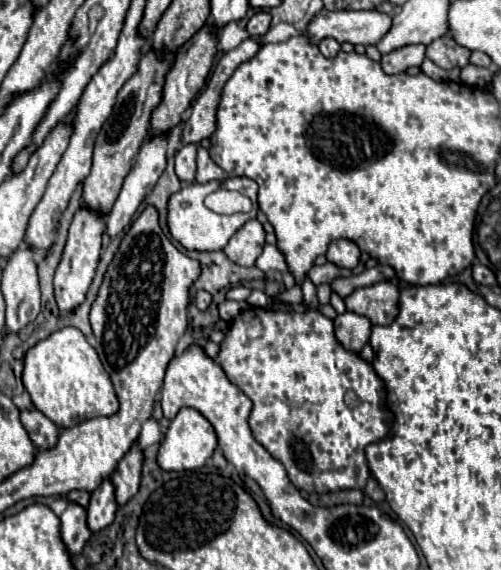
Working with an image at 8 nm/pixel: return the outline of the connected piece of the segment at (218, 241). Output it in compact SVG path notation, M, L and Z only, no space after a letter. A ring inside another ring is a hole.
M226 178L222 182L218 180L212 180L208 184L198 184L198 182L192 182L192 184L184 184L178 192L174 192L168 200L168 212L166 212L166 222L168 222L168 228L170 228L170 234L174 240L178 240L186 250L198 250L198 252L214 252L214 250L222 250L228 240L232 238L232 234L248 220L256 218L256 194L258 194L258 184L254 184L254 180L250 178ZM218 188L224 188L224 190L238 190L240 194L248 196L252 202L254 202L254 208L250 214L232 214L232 216L224 216L224 214L216 214L216 212L210 212L206 206L204 206L204 198L218 190Z

